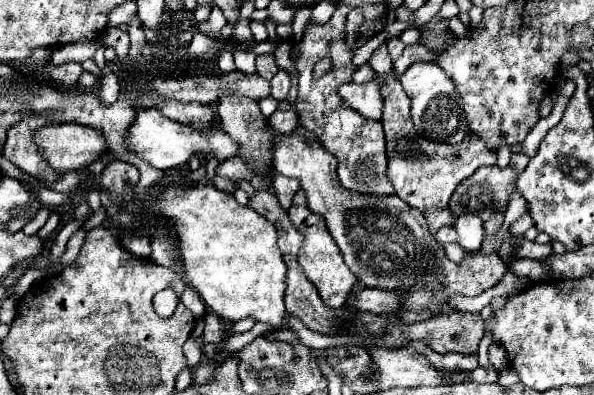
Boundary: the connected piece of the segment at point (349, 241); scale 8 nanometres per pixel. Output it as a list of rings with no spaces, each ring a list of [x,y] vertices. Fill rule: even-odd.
[[[269,125],[267,131],[273,135],[271,153],[273,167],[277,171],[273,177],[273,193],[279,199],[279,205],[287,211],[291,207],[293,195],[299,191],[299,187],[303,187],[309,195],[307,205],[311,207],[311,211],[319,213],[325,219],[327,229],[333,235],[337,247],[341,249],[347,267],[367,287],[405,287],[407,299],[403,297],[403,309],[447,311],[445,301],[449,295],[463,293],[475,297],[485,289],[495,287],[507,273],[507,265],[497,253],[473,253],[467,255],[459,265],[451,263],[445,257],[443,247],[431,237],[423,215],[419,215],[417,209],[409,207],[397,195],[365,195],[339,185],[335,173],[337,159],[327,153],[323,145],[315,141],[315,135],[311,135],[303,127],[297,127],[295,131],[305,135],[309,141],[297,133],[279,135]]]

